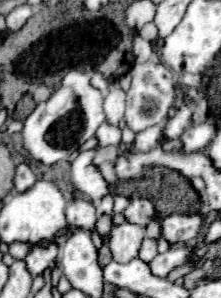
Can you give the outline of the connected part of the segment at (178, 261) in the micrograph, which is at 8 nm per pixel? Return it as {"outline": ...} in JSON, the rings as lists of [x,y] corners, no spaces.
{"outline":[[[186,244],[184,248],[180,250],[168,250],[164,254],[158,254],[152,262],[150,262],[150,270],[154,276],[158,278],[166,278],[170,274],[170,270],[182,266],[186,262],[186,258],[190,256],[190,252],[194,250],[194,244]]]}

